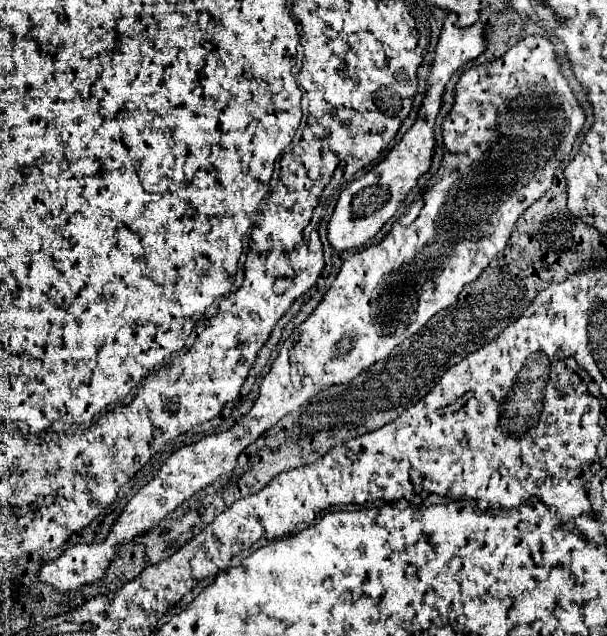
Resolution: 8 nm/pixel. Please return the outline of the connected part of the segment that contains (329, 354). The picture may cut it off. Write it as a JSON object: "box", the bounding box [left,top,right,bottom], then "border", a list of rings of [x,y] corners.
{"box":[39,37,585,593],"border":[[[527,37],[511,47],[503,57],[465,71],[455,85],[453,107],[441,125],[443,159],[437,173],[425,187],[423,209],[419,217],[403,231],[397,231],[397,225],[393,223],[389,235],[381,243],[345,259],[323,301],[299,327],[293,329],[291,337],[283,343],[279,357],[263,377],[253,409],[243,417],[241,423],[225,433],[209,435],[193,445],[177,449],[159,469],[155,479],[131,497],[103,543],[69,547],[61,557],[41,567],[39,581],[55,587],[61,593],[81,591],[83,587],[101,581],[125,541],[147,533],[163,517],[173,513],[185,499],[205,489],[215,479],[229,475],[241,451],[267,429],[271,429],[283,415],[299,409],[309,397],[333,383],[349,383],[363,369],[371,367],[375,361],[381,361],[383,351],[393,351],[401,343],[401,337],[411,337],[411,333],[417,333],[417,325],[425,325],[427,319],[431,319],[437,311],[453,305],[459,291],[477,279],[489,261],[505,249],[521,213],[551,187],[555,171],[571,153],[583,123],[585,113],[571,93],[567,79],[559,73],[551,41],[543,37]]]}

